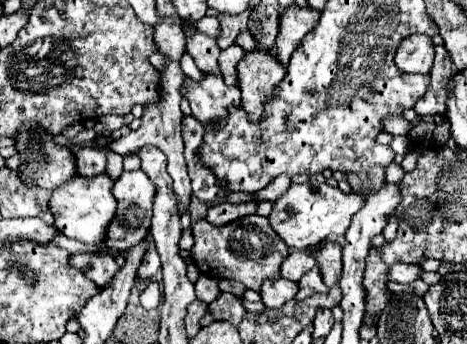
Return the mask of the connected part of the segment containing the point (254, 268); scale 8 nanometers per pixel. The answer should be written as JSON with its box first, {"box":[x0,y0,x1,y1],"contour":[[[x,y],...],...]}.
{"box":[190,215,288,291],"contour":[[[248,215],[242,221],[248,221],[248,225],[236,225],[228,223],[222,227],[210,225],[206,219],[196,221],[192,235],[194,235],[194,247],[190,249],[190,257],[200,269],[200,273],[208,277],[218,279],[236,279],[244,283],[248,289],[260,291],[260,285],[264,279],[278,279],[280,277],[280,265],[288,257],[288,247],[270,233],[266,225],[266,217],[260,215]]]}

